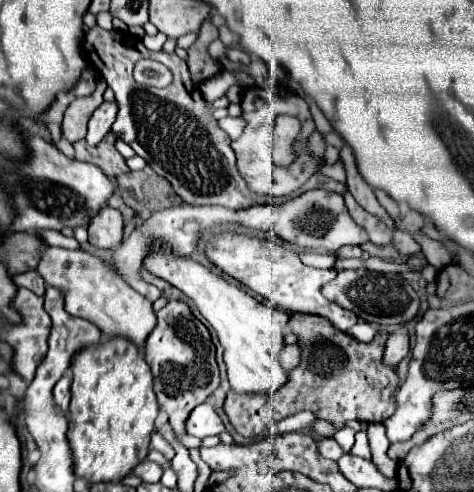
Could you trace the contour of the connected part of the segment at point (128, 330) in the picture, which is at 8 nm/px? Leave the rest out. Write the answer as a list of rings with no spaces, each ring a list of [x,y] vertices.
[[[44,246],[40,250],[40,262],[36,270],[48,286],[62,290],[68,314],[96,324],[106,336],[126,336],[138,348],[142,348],[144,338],[156,326],[152,302],[138,294],[120,274],[116,274],[106,260],[90,252]]]

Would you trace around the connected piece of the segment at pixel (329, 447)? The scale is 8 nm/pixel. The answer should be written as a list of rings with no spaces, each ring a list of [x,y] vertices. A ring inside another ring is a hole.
[[[322,438],[318,440],[318,452],[324,456],[324,458],[340,458],[342,456],[342,450],[340,446],[336,444],[334,438]]]

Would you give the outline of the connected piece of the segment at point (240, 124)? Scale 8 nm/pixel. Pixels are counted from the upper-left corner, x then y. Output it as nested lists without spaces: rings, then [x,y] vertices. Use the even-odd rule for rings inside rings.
[[[222,118],[222,120],[218,120],[218,126],[220,126],[232,140],[236,140],[236,138],[242,134],[242,130],[244,130],[244,120],[242,120],[242,118]]]

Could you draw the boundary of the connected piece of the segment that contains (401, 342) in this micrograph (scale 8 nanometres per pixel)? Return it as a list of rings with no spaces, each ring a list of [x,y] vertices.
[[[400,326],[394,334],[388,336],[388,342],[386,342],[386,350],[384,350],[384,360],[386,360],[386,366],[390,368],[396,368],[402,358],[408,354],[408,332],[404,326]]]

